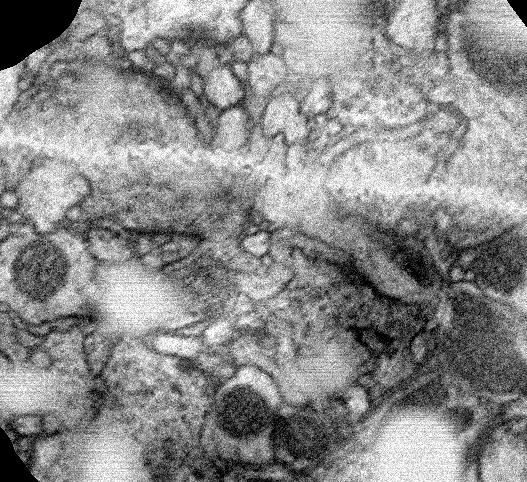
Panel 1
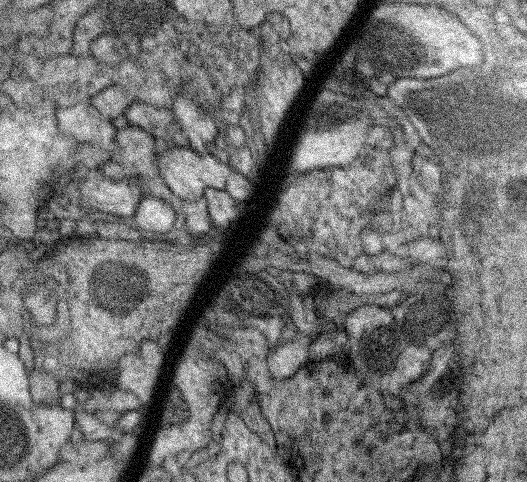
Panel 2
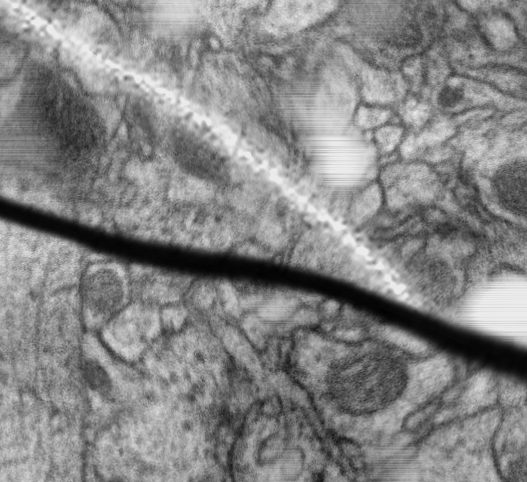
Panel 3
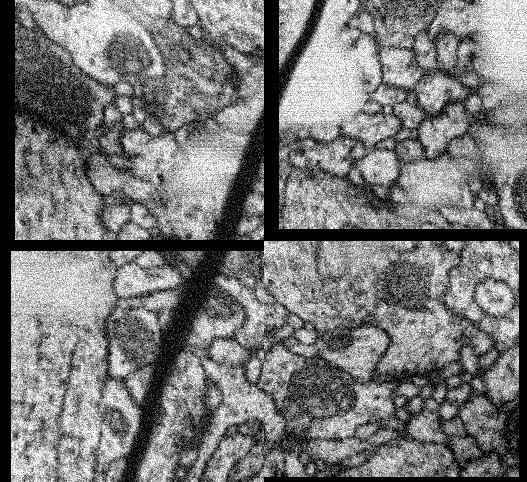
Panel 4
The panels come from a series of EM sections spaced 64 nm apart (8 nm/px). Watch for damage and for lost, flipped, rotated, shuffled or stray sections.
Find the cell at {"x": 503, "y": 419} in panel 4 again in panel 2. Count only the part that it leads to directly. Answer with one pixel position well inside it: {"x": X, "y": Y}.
{"x": 14, "y": 445}

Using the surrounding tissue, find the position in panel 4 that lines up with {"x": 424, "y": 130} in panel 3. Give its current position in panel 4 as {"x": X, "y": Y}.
{"x": 441, "y": 112}

